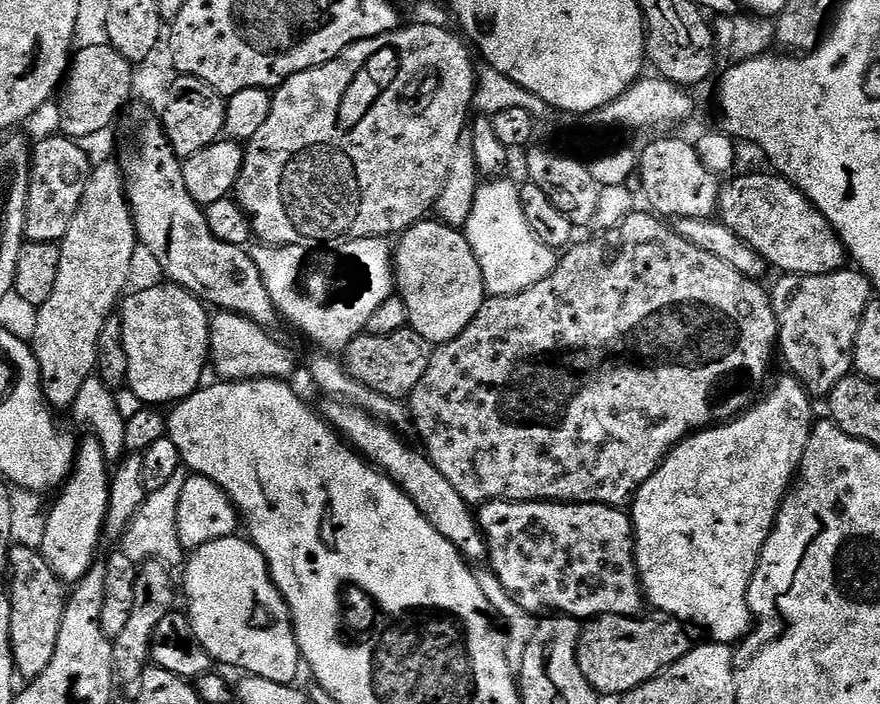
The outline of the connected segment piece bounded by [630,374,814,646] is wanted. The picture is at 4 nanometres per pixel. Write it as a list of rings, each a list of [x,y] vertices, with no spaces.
[[[784,374],[784,377],[776,385],[774,384],[771,385],[771,388],[773,387],[772,393],[770,393],[770,388],[770,391],[763,399],[753,404],[747,412],[737,416],[735,420],[703,429],[689,435],[682,443],[677,444],[668,453],[663,463],[660,464],[660,469],[636,492],[630,504],[632,531],[636,537],[636,565],[640,575],[640,585],[644,587],[647,603],[651,607],[653,604],[660,611],[657,613],[671,618],[675,623],[683,624],[689,629],[701,628],[708,635],[705,637],[714,644],[735,645],[743,640],[749,631],[748,587],[752,581],[752,575],[756,573],[756,565],[760,562],[762,546],[772,532],[772,527],[776,524],[776,516],[780,513],[780,505],[784,503],[784,498],[788,495],[799,473],[800,463],[804,457],[808,439],[812,436],[812,429],[814,427],[814,419],[812,420],[813,397],[808,395],[808,391],[791,374]]]

